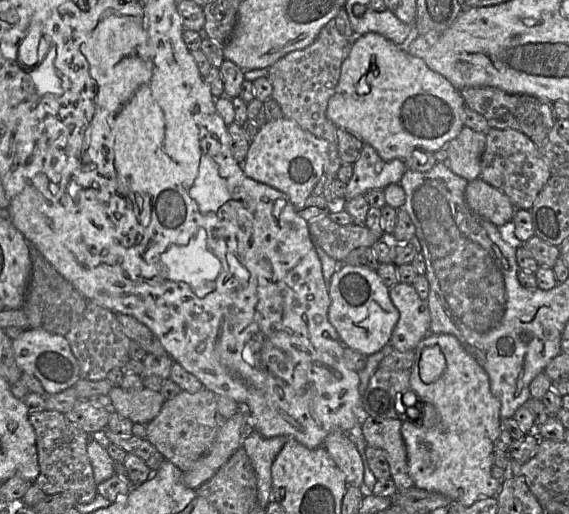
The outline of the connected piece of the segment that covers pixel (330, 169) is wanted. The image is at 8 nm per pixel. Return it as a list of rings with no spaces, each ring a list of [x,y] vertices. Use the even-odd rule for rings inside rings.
[[[332,19],[321,29],[311,45],[288,53],[268,68],[268,79],[273,87],[271,97],[280,105],[284,117],[295,121],[301,128],[329,143],[329,159],[324,174],[333,179],[336,179],[342,161],[338,154],[338,128],[327,117],[326,111],[339,82],[342,63],[349,55],[357,36],[360,35],[343,36]]]

